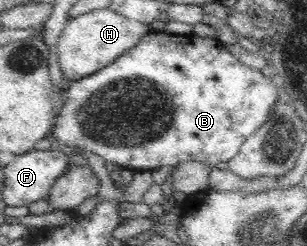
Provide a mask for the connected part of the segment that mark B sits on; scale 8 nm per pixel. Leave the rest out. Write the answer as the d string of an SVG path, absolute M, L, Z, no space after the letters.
M149 31L141 36L137 45L122 53L113 63L106 65L89 77L72 81L64 95L63 105L52 119L48 131L50 138L48 139L53 148L57 148L57 145L63 145L63 147L71 149L75 147L84 149L87 153L94 153L97 157L105 159L106 162L117 164L120 168L128 168L129 170L153 170L163 166L174 169L178 164L191 161L198 161L214 167L235 157L243 142L271 119L281 90L277 79L266 77L262 71L253 70L239 62L237 57L231 54L229 47L217 40L217 37L199 37L193 33L187 36L175 36L166 32Z

